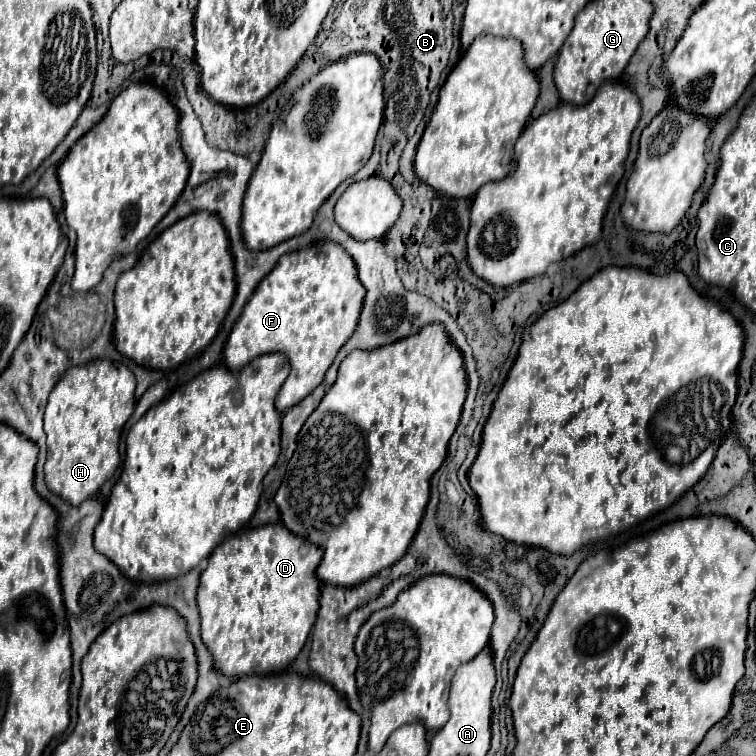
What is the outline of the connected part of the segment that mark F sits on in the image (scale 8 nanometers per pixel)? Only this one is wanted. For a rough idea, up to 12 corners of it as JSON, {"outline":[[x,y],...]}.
{"outline":[[326,241],[286,253],[234,323],[224,365],[286,355],[284,413],[354,333],[364,287]]}

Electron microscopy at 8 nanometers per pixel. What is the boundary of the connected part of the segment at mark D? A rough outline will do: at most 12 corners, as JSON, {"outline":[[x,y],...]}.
{"outline":[[226,537],[200,633],[226,677],[286,669],[316,621],[322,549]]}

